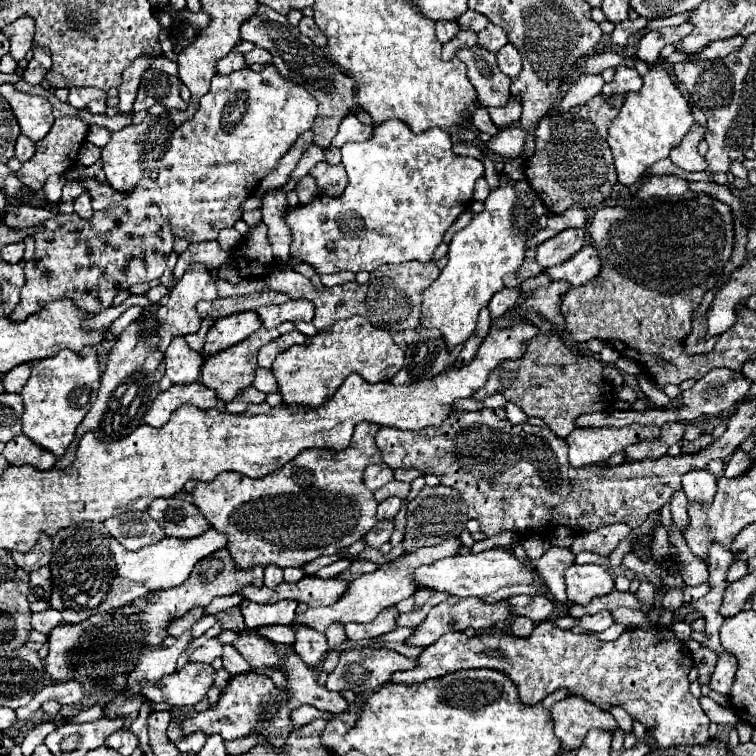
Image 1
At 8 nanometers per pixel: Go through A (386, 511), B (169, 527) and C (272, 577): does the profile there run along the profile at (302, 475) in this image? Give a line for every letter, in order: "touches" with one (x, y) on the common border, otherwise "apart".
A: touches (376, 510)
B: touches (202, 515)
C: touches (273, 565)

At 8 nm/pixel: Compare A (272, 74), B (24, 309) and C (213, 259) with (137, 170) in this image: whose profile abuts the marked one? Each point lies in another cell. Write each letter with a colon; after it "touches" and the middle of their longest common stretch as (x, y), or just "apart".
A: touches (163, 154)
B: touches (142, 179)
C: apart

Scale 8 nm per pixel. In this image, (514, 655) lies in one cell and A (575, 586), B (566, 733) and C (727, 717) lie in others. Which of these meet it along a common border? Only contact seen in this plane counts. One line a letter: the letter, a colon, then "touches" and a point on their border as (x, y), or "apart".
A: apart
B: touches (590, 701)
C: touches (703, 710)

